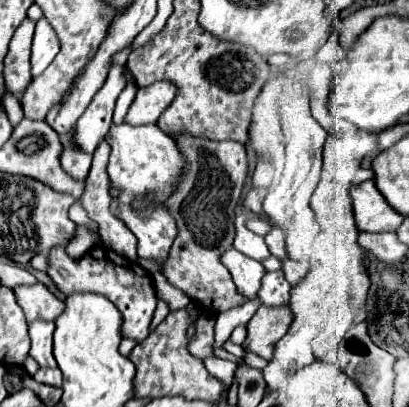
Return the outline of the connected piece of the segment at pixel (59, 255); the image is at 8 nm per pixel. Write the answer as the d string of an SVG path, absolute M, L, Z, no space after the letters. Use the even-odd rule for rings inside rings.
M105 244L93 246L81 258L71 258L63 246L57 246L55 250L49 252L47 274L53 278L53 282L65 296L73 292L103 294L123 314L123 324L121 324L123 338L131 338L135 342L141 342L147 338L153 312L155 312L155 286L153 286L151 276L137 262L123 258L121 254L117 254Z

